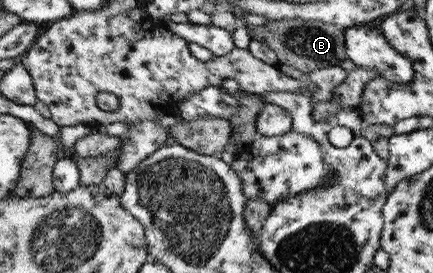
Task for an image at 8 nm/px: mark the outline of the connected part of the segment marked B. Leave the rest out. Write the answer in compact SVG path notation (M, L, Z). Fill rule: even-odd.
M291 19L284 21L268 20L259 27L251 27L250 39L261 41L276 56L277 65L292 65L303 76L320 67L336 67L346 59L343 32L334 25L320 21Z

